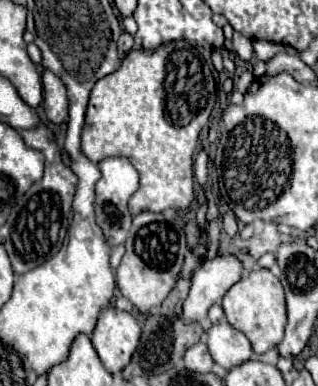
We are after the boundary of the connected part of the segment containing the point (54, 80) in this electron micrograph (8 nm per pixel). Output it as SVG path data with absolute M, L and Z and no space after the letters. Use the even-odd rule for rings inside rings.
M49 69L43 71L43 107L45 115L53 125L67 121L67 91L63 81Z

